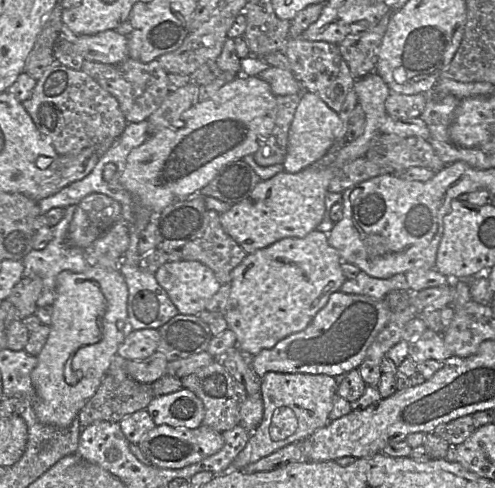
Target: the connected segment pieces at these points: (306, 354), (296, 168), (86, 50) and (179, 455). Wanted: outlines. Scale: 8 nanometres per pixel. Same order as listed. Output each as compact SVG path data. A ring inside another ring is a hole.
M334 292L328 303L316 314L312 322L303 331L279 341L273 348L264 349L250 358L255 373L262 378L268 372L325 374L336 377L358 369L366 352L391 317L391 310L384 300L369 296Z
M303 91L289 130L287 155L283 163L285 171L298 173L325 156L336 146L338 130L339 113L332 110L317 95Z
M64 28L61 37L67 39L75 52L87 61L116 64L129 58L127 37L116 30L105 30L95 35L73 35Z
M201 425L195 429L155 426L138 444L150 463L159 468L178 469L195 464L218 452L224 446L222 434L208 426Z

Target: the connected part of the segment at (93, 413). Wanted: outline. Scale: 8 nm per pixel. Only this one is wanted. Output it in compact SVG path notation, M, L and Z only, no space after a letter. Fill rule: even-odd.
M116 360L110 366L110 373L106 374L95 394L86 402L78 413L82 428L96 421L120 422L124 417L146 409L154 397L151 384L139 383L133 380L126 369L116 365Z

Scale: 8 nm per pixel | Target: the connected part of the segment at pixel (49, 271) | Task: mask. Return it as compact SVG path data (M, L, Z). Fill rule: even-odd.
M71 205L65 208L65 214L61 221L52 227L52 239L43 250L31 250L22 260L24 265L23 277L37 275L42 279L43 288L36 304L37 307L52 305L55 300L56 278L62 271L71 271L75 273L85 272L90 265L84 259L84 250L82 248L70 245L67 240L67 231L73 218L77 205Z

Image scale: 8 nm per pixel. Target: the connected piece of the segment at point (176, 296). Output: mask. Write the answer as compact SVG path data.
M197 261L167 262L155 277L183 315L199 315L221 287L214 272Z

